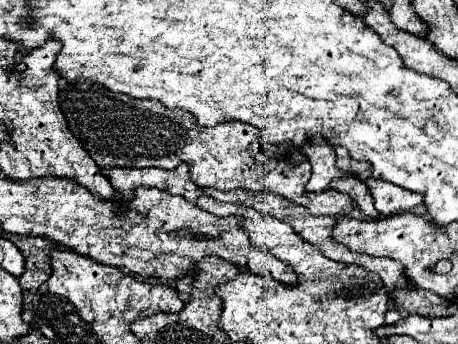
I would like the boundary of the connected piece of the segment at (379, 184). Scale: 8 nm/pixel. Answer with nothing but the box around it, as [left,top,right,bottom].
[365,178,423,216]

